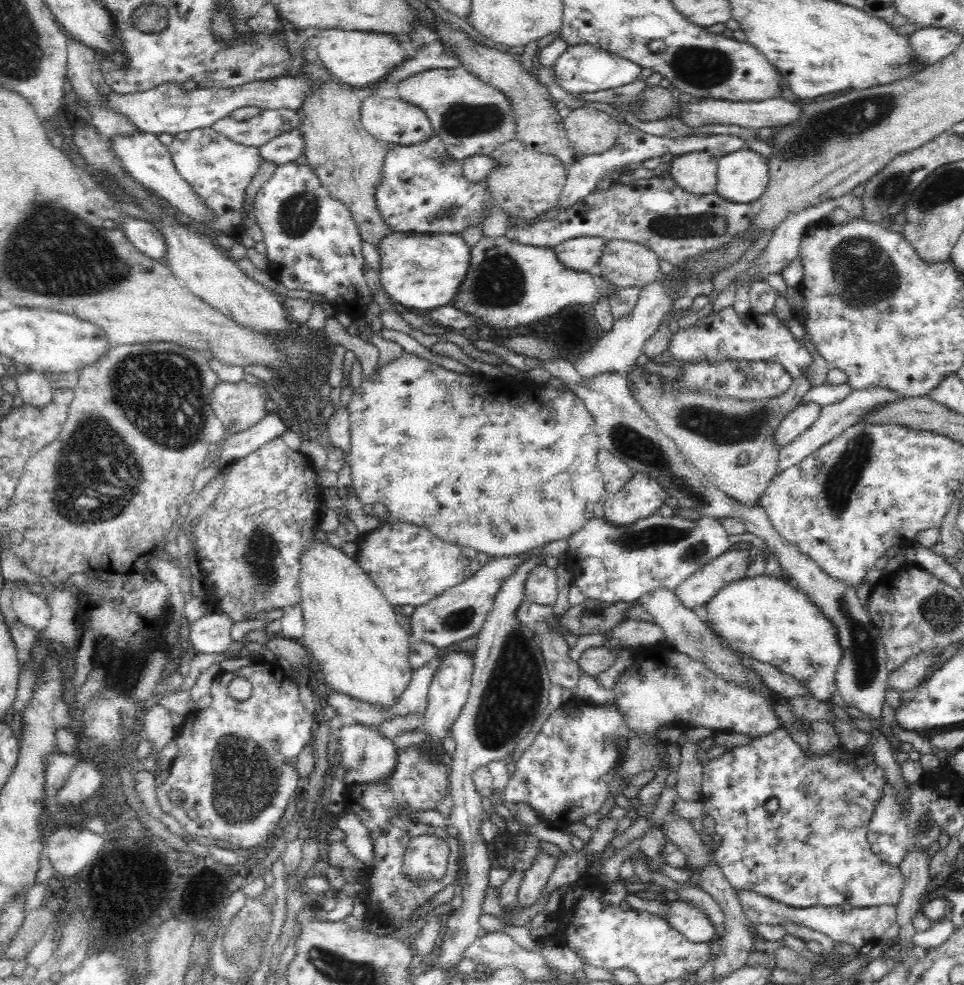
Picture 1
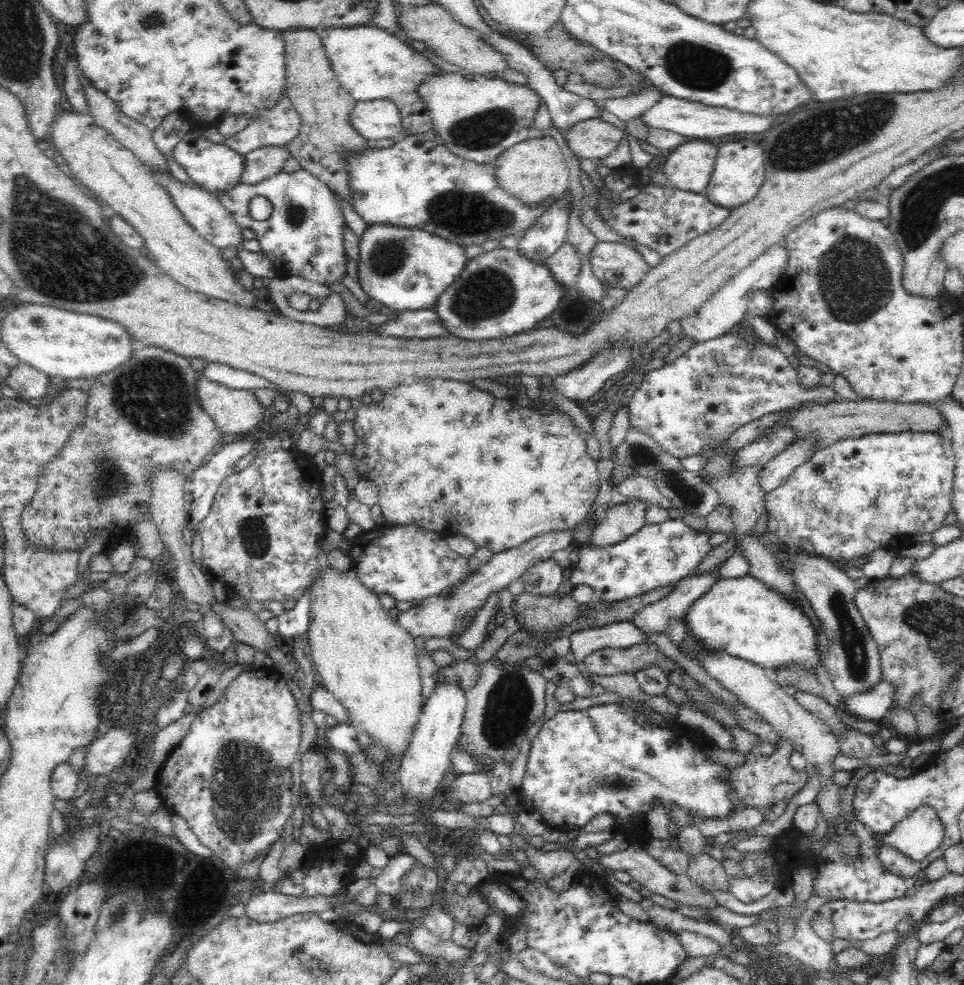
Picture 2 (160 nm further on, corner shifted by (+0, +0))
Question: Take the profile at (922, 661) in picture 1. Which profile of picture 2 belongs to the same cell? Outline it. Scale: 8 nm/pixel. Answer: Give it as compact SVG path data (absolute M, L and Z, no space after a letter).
M880 681L864 692L856 692L856 694L850 695L844 702L844 708L848 715L862 718L862 720L880 722L887 710L891 708L894 687L890 683Z

